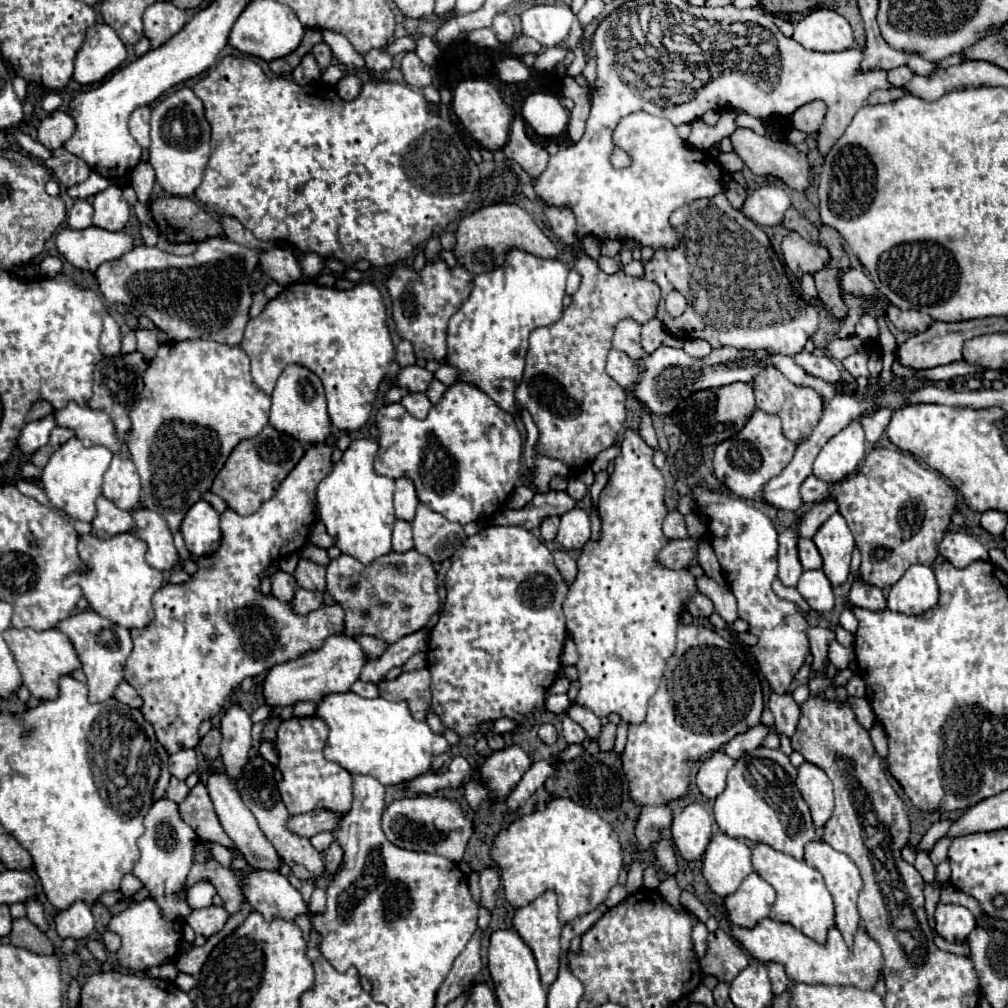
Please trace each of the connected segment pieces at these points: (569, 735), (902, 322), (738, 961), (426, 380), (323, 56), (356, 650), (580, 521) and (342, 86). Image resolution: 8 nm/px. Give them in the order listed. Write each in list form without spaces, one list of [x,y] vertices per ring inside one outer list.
[[[564,716],[562,718],[562,736],[568,744],[582,744],[586,738],[586,732],[570,716]]]
[[[890,306],[890,308],[886,310],[886,314],[888,314],[890,322],[892,322],[896,328],[900,328],[900,330],[904,330],[904,332],[910,332],[910,334],[922,332],[922,328],[926,328],[926,324],[932,324],[932,322],[934,322],[934,320],[930,320],[930,316],[922,316],[922,312],[900,310],[900,308],[894,308],[894,306]]]
[[[720,928],[708,934],[708,952],[700,960],[702,972],[716,976],[720,982],[730,984],[738,972],[748,966],[748,956],[740,950],[740,946]]]
[[[408,366],[400,370],[396,378],[396,386],[402,386],[410,392],[426,392],[432,380],[434,380],[434,374],[430,370],[422,366]]]
[[[326,42],[316,44],[316,46],[312,48],[312,56],[316,58],[316,64],[318,64],[320,72],[324,72],[324,70],[330,66],[330,62],[332,62],[332,52],[330,52],[330,48],[328,48]]]
[[[334,634],[324,640],[318,650],[310,650],[296,660],[274,666],[264,680],[264,698],[266,704],[274,706],[280,712],[284,706],[292,706],[300,700],[318,702],[326,694],[342,694],[348,692],[350,686],[358,680],[362,666],[366,664],[366,652],[360,642],[346,634]]]
[[[572,508],[560,516],[556,542],[564,550],[580,550],[590,540],[590,518],[582,508]]]
[[[344,76],[338,84],[336,84],[336,92],[342,100],[354,100],[362,90],[362,82],[356,76]]]

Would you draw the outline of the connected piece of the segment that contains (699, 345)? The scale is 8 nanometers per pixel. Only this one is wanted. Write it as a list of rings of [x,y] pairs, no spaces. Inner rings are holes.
[[[690,340],[690,342],[684,342],[684,352],[686,354],[690,354],[690,356],[694,356],[694,358],[706,358],[710,352],[712,352],[712,348],[708,346],[708,342],[706,340]]]

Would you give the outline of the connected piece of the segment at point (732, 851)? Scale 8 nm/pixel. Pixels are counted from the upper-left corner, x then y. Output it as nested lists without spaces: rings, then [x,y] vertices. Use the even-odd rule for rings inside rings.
[[[716,834],[704,854],[702,872],[708,886],[722,898],[736,892],[740,882],[754,870],[750,856],[752,850],[746,842],[726,834]]]

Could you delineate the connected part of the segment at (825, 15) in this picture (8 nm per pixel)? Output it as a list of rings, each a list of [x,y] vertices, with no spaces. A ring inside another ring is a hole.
[[[814,10],[794,26],[792,38],[816,52],[842,52],[854,46],[848,20],[834,10]]]

